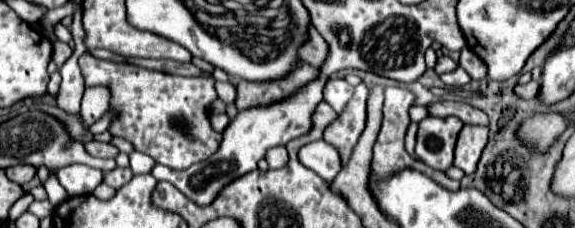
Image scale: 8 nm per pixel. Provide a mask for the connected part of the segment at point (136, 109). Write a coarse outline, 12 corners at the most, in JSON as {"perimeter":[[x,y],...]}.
{"perimeter":[[78,58],[108,132],[156,163],[210,158],[214,78]]}

